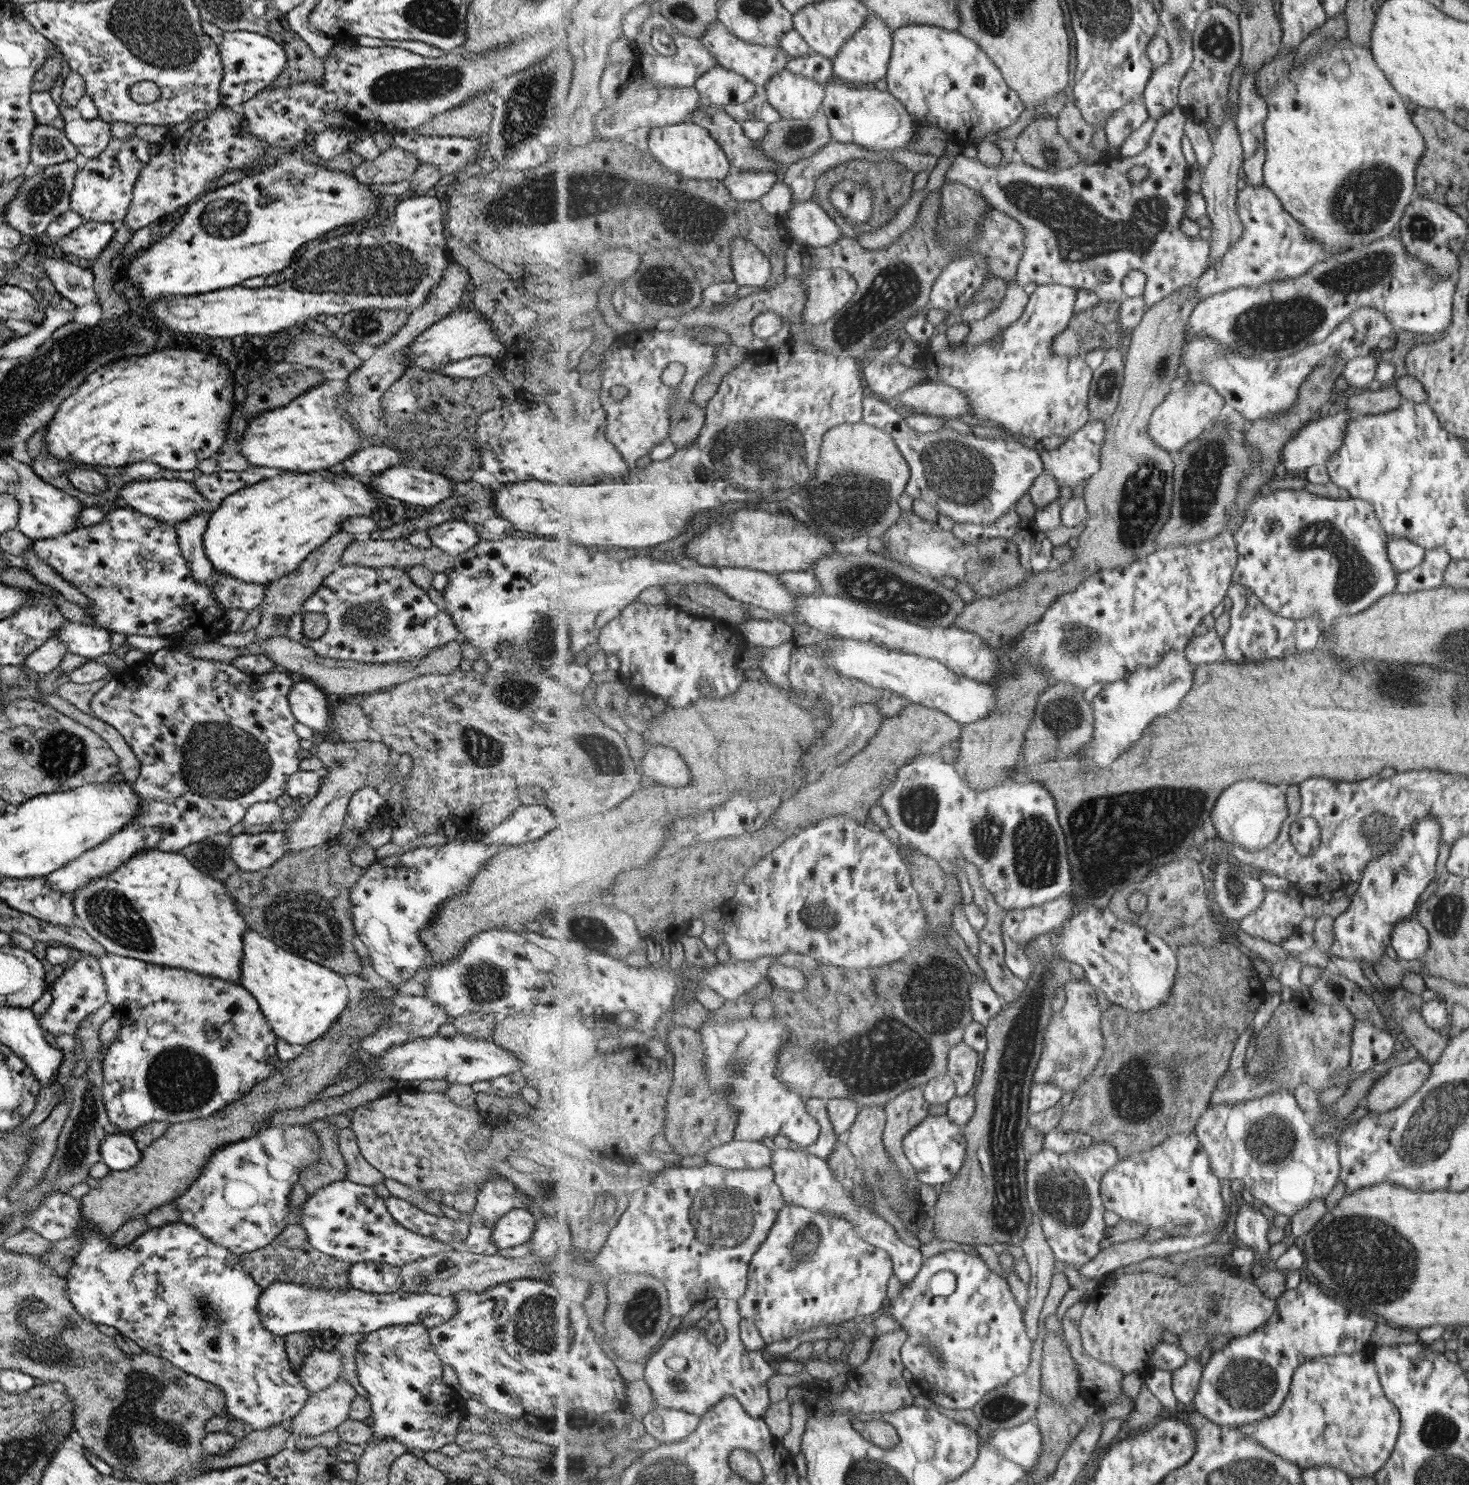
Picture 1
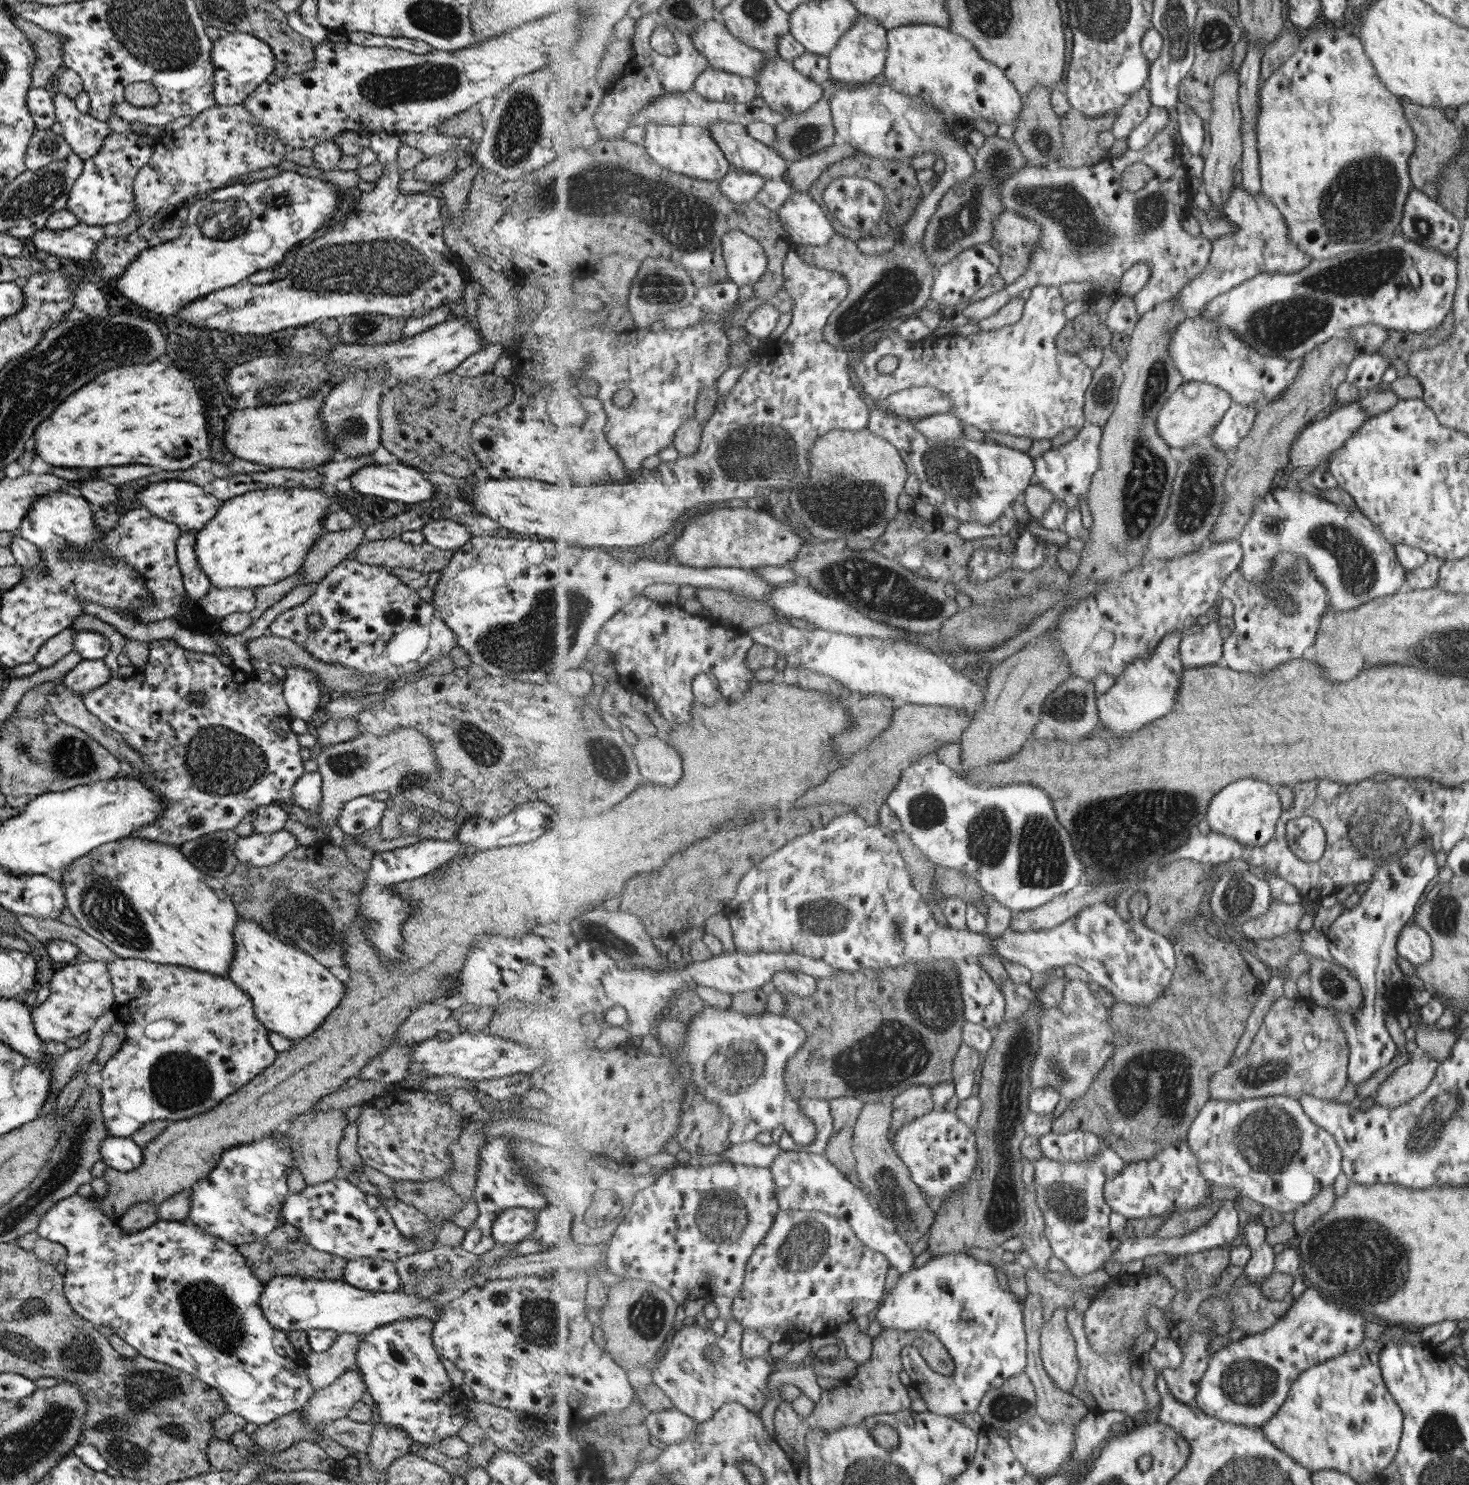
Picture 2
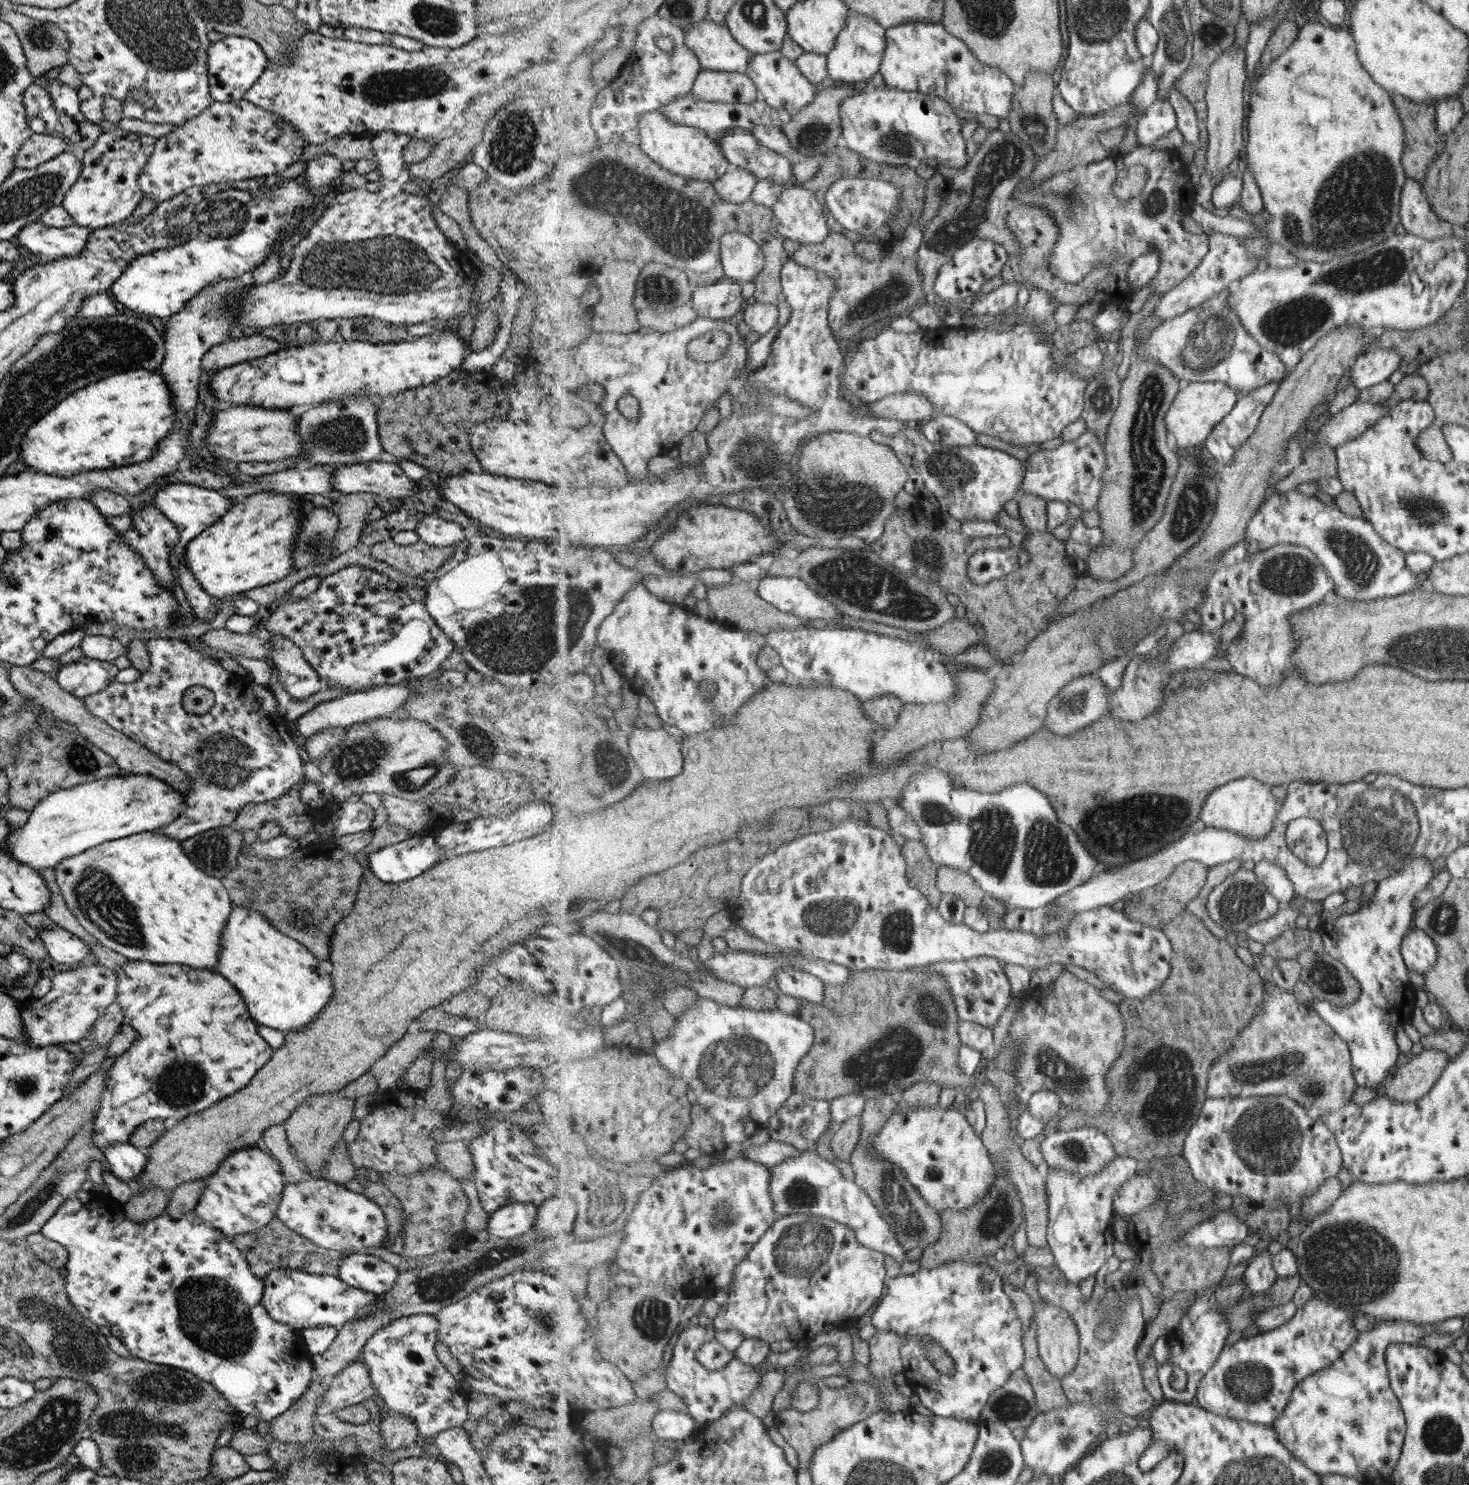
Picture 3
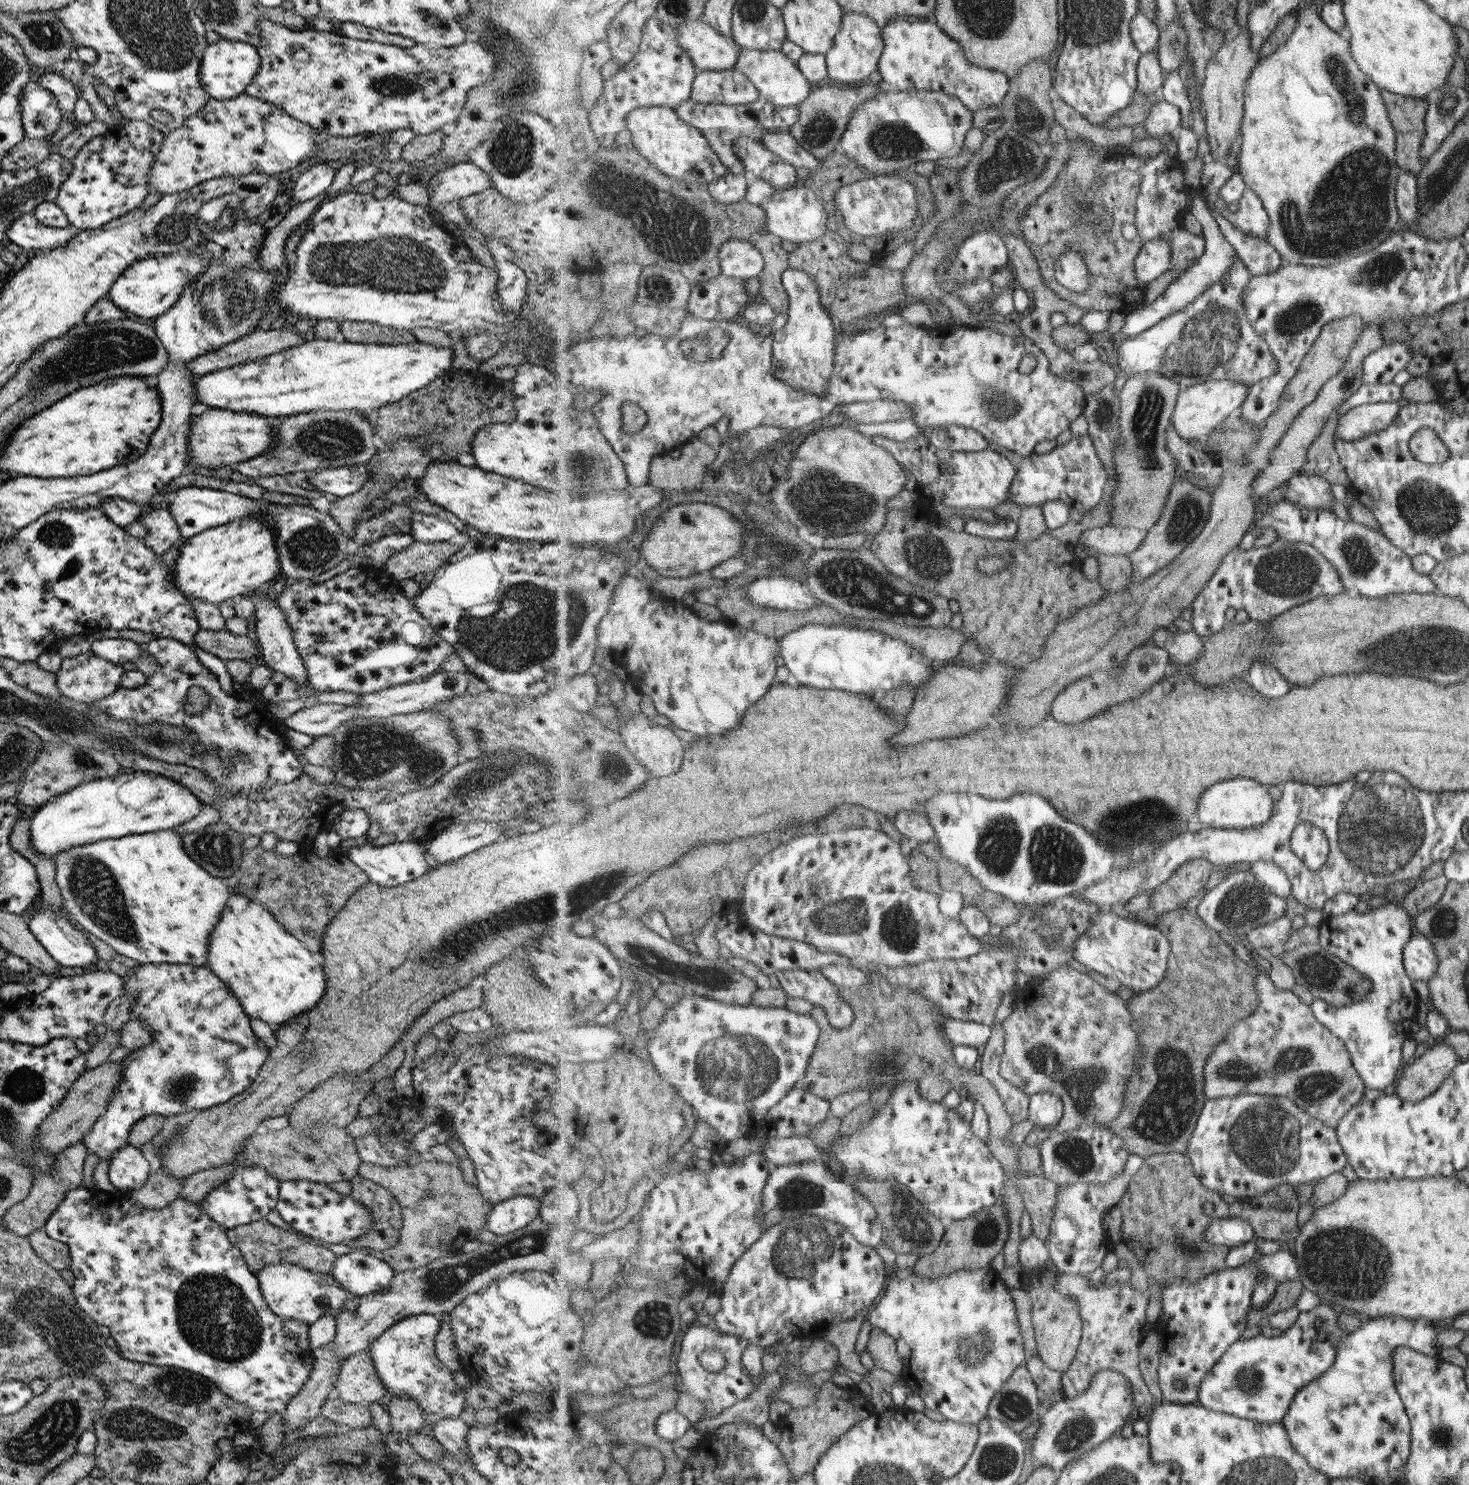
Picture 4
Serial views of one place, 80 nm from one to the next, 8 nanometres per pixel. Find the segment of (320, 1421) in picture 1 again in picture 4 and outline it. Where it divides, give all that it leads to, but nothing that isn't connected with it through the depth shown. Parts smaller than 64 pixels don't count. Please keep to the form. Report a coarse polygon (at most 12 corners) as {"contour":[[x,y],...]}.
{"contour":[[367,1349],[340,1364],[330,1395],[383,1403]]}

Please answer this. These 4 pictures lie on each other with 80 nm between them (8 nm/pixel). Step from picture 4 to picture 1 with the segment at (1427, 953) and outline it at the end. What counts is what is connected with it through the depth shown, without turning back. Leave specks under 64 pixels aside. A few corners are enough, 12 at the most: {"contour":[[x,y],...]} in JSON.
{"contour":[[1417,920],[1393,931],[1392,948],[1403,960],[1420,959],[1428,933]]}

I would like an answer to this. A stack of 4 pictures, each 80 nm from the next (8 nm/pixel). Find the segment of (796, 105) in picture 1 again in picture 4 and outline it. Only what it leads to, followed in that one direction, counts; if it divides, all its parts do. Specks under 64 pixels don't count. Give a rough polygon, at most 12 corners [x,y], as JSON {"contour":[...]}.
{"contour":[[741,47],[736,68],[778,107],[816,87],[783,51]]}

